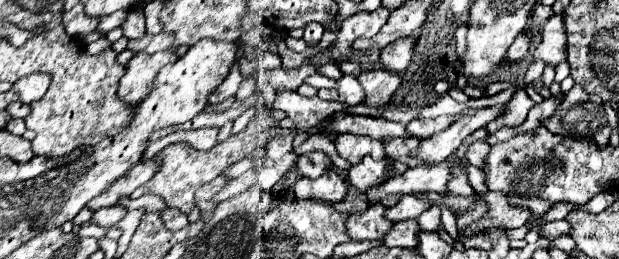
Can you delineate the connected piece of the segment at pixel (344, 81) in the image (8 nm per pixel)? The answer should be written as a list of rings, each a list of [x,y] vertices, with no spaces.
[[[342,74],[338,80],[336,80],[336,88],[332,90],[318,90],[318,96],[322,100],[338,100],[338,102],[346,102],[350,106],[356,106],[364,100],[364,92],[362,92],[362,86],[360,82],[356,80],[356,76],[350,76],[350,74]]]

